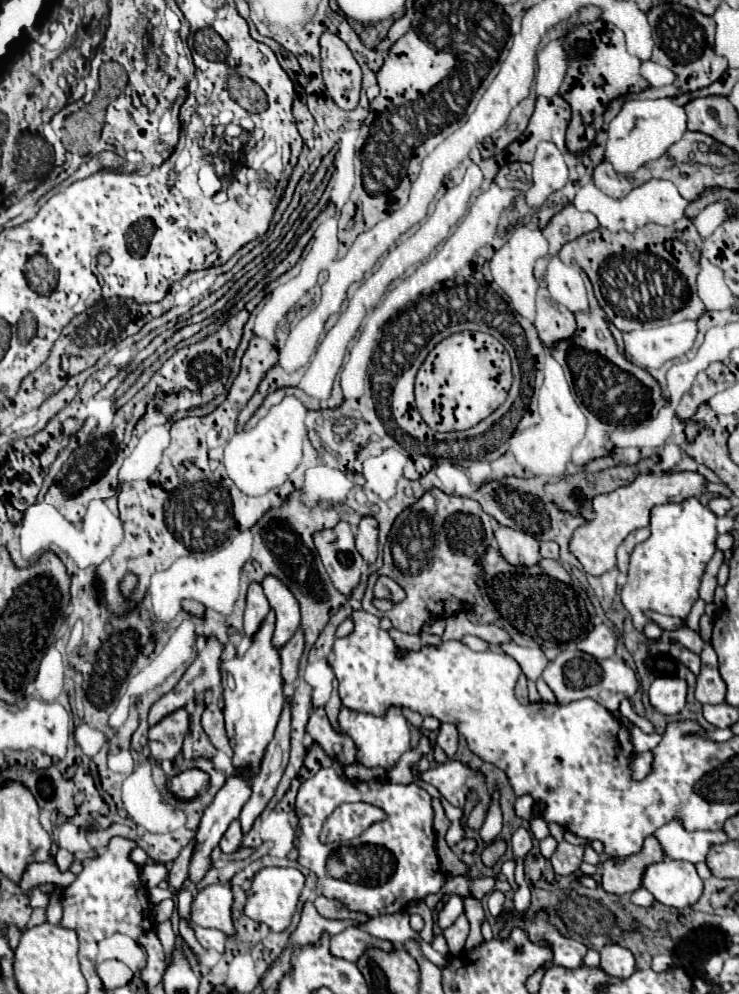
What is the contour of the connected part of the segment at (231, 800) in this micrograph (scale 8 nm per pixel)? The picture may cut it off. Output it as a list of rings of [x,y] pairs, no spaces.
[[[236,770],[232,772],[232,776],[228,776],[226,784],[220,788],[220,792],[216,794],[216,798],[212,800],[212,804],[204,810],[204,816],[202,816],[202,822],[200,822],[200,828],[198,828],[198,834],[196,834],[196,848],[194,848],[194,854],[192,854],[192,860],[190,860],[190,874],[188,878],[192,882],[198,882],[210,868],[210,852],[212,848],[220,842],[220,838],[224,836],[224,832],[228,830],[230,822],[236,820],[240,816],[240,810],[242,806],[246,804],[246,800],[250,798],[252,794],[252,778],[240,778],[240,774],[236,774]]]

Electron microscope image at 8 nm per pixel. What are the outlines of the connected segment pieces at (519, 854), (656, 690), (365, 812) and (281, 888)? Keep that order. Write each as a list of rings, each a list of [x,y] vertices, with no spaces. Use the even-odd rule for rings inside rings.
[[[520,828],[512,838],[512,850],[516,858],[524,858],[524,854],[532,848],[532,836],[526,828]]]
[[[656,678],[650,686],[650,704],[662,714],[676,714],[686,706],[684,678]]]
[[[346,802],[340,804],[324,822],[320,832],[320,842],[344,842],[360,836],[374,822],[384,820],[386,814],[378,806],[366,802]]]
[[[262,868],[252,878],[252,888],[248,890],[248,902],[244,914],[256,922],[264,922],[272,932],[282,932],[290,926],[296,912],[300,892],[304,888],[304,876],[298,868]]]

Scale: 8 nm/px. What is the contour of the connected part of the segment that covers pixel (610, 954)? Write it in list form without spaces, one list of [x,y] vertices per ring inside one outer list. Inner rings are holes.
[[[604,946],[600,952],[602,960],[600,960],[600,968],[608,974],[608,976],[616,976],[616,978],[628,978],[636,968],[634,968],[634,956],[630,950],[622,948],[622,946]]]

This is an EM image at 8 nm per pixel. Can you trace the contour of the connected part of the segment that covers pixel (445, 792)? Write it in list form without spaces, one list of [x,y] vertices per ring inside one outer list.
[[[446,760],[444,764],[436,764],[422,772],[422,780],[432,784],[450,804],[464,808],[468,802],[468,794],[478,794],[478,802],[474,804],[472,812],[466,816],[466,824],[470,828],[480,828],[486,818],[486,808],[490,802],[488,788],[480,772],[472,770],[470,766],[458,760]]]

